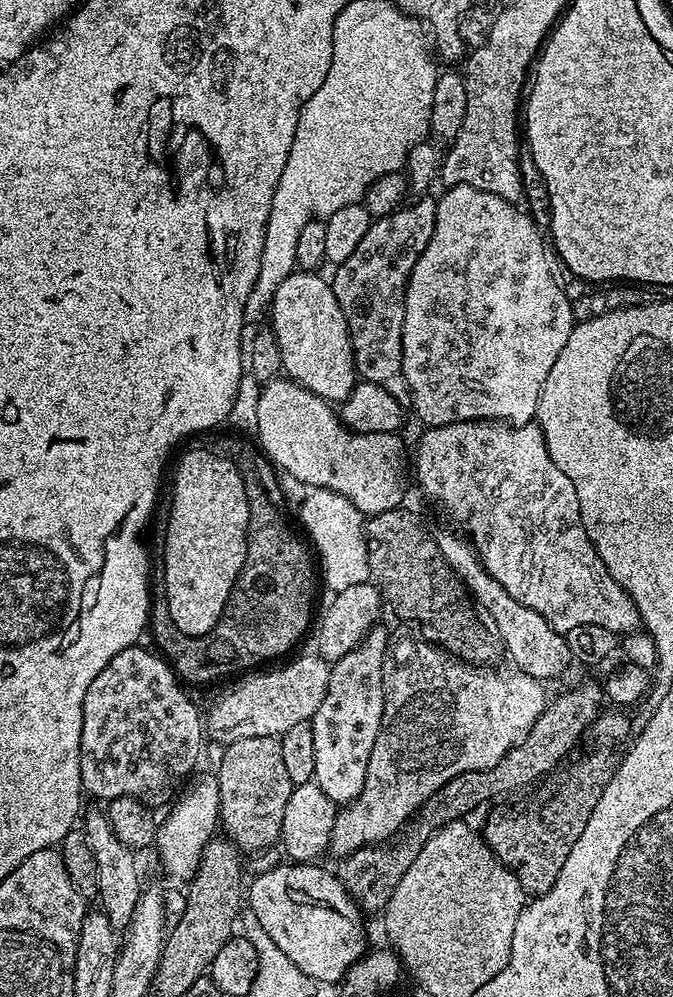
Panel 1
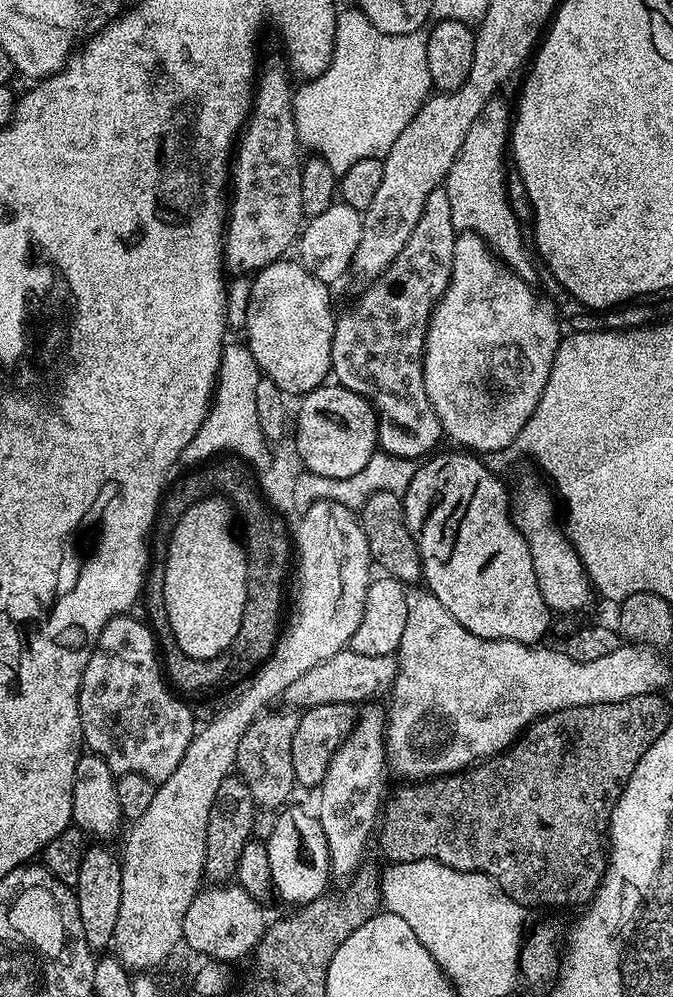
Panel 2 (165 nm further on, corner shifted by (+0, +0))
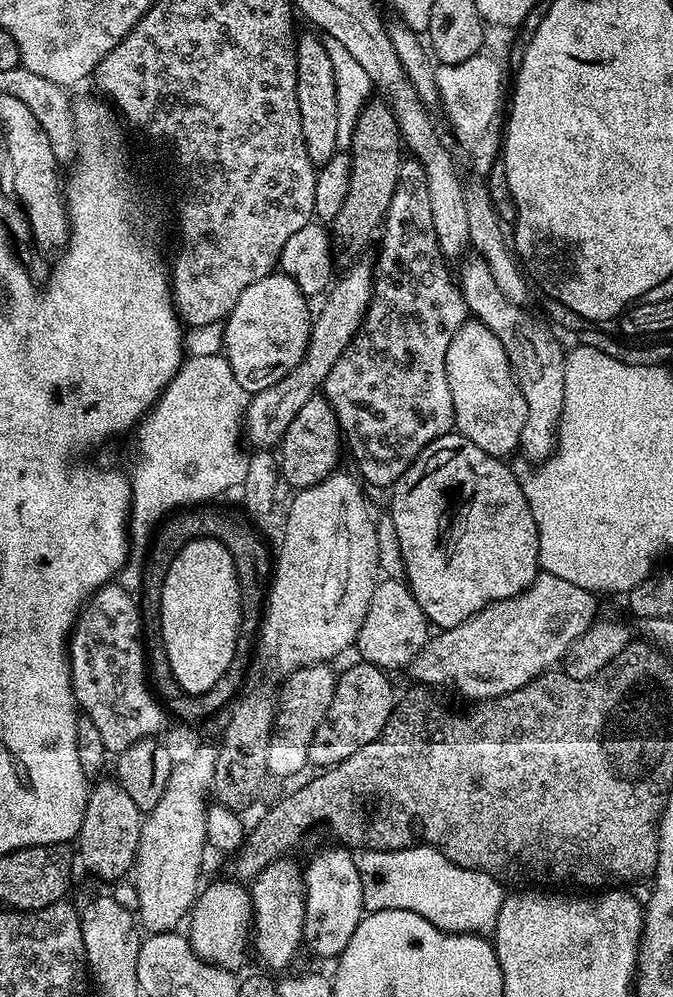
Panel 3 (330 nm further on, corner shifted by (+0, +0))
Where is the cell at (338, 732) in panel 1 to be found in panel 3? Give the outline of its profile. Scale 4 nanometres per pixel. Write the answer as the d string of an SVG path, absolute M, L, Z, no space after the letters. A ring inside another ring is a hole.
M324 848L312 861L304 874L304 939L303 943L316 956L332 956L338 958L346 950L354 930L358 930L358 922L366 913L362 902L362 878L360 866L355 855L351 856L344 848Z

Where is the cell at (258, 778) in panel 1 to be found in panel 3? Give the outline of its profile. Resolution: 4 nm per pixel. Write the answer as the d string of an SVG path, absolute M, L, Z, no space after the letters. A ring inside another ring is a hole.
M327 663L311 664L283 677L284 689L278 692L276 727L272 733L270 751L266 754L266 766L273 777L296 776L303 768L309 767L310 744L322 718L326 718L326 710L330 710L336 690L337 673L332 673L328 668L331 667Z

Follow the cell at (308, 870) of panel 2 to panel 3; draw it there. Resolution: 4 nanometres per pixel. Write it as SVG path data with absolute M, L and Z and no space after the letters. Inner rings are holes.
M292 858L274 861L251 881L254 956L268 968L284 968L302 948L304 939L304 874Z

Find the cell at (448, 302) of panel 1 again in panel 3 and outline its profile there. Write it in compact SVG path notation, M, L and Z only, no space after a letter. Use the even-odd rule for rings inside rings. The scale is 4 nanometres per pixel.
M465 320L454 334L446 356L446 378L450 382L450 394L454 398L455 431L470 438L474 446L482 446L482 450L486 450L486 454L491 456L508 458L512 451L515 453L526 426L526 398L522 398L522 390L512 372L508 351L504 349L500 339L479 320Z

